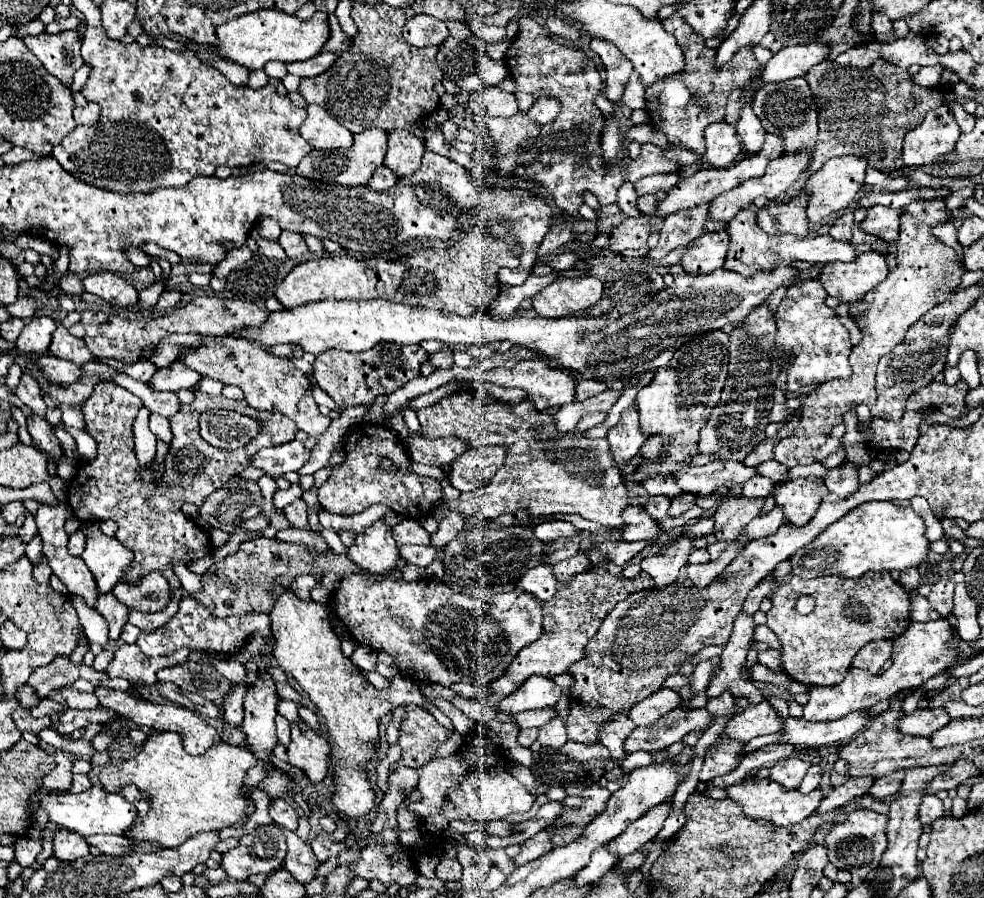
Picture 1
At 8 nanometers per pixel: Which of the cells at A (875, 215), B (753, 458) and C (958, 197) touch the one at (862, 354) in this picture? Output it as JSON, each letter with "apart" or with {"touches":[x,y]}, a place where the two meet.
{"A":{"touches":[899,225]},"B":{"touches":[775,445]},"C":{"touches":[946,207]}}

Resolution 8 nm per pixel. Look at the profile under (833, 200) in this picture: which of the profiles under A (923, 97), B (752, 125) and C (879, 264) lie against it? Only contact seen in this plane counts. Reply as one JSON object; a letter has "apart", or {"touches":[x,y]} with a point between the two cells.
{"A":{"touches":[861,156]},"B":"apart","C":"apart"}

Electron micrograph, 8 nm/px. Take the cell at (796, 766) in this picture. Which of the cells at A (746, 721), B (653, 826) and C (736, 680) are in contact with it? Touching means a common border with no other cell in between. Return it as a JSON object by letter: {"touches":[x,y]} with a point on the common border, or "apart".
{"A":"apart","B":"apart","C":"apart"}

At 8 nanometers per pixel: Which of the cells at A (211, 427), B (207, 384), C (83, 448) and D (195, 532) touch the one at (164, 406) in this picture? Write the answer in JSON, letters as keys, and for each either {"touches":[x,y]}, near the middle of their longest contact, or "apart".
{"A":"apart","B":"apart","C":"apart","D":{"touches":[128,390]}}

